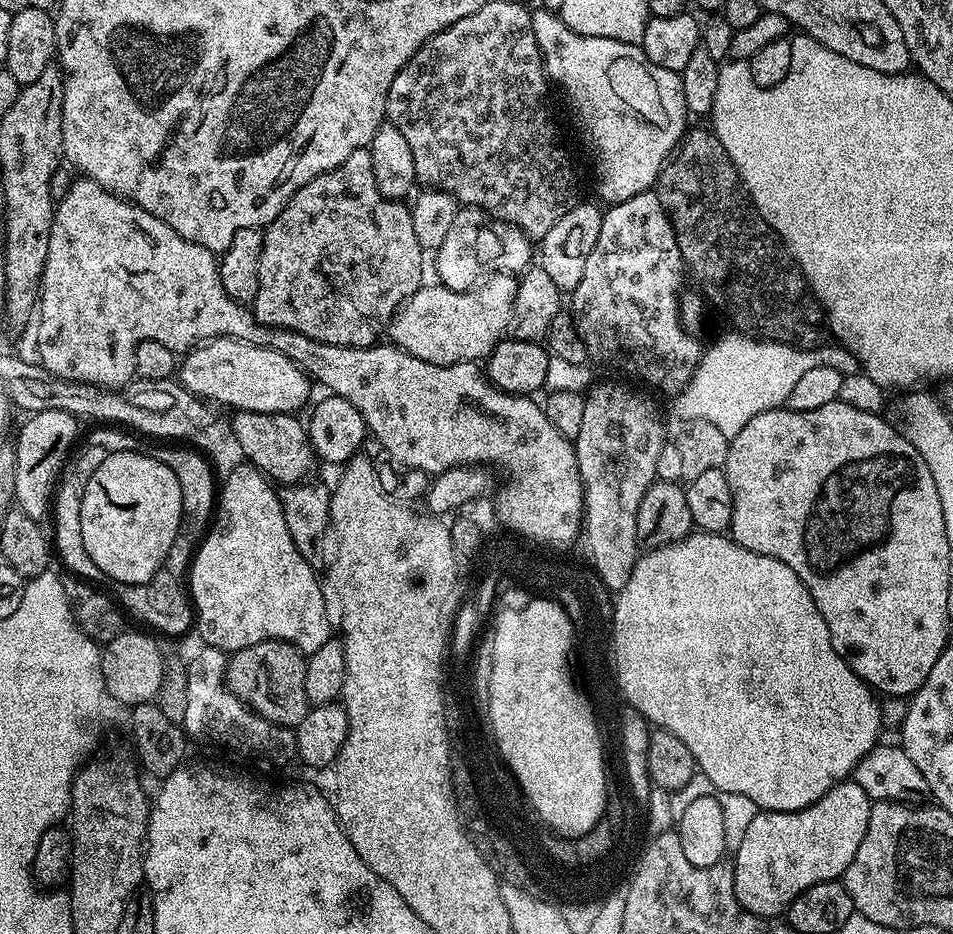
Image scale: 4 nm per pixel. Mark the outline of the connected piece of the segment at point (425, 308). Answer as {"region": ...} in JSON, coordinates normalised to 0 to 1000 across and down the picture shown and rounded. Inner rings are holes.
{"region":[[[532,294],[516,296],[509,304],[504,304],[501,308],[493,309],[492,313],[478,313],[483,310],[465,302],[442,303],[437,312],[411,335],[409,346],[405,351],[406,359],[411,359],[408,360],[410,367],[456,390],[478,390],[482,385],[499,388],[505,383],[510,383],[516,377],[516,372],[523,365],[530,363],[532,355],[529,354],[532,353],[533,346],[536,348],[539,343],[537,329],[544,300],[540,294]]]}

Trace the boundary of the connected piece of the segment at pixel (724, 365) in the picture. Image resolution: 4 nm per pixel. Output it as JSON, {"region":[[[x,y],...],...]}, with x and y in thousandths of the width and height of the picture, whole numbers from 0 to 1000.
{"region":[[[767,353],[738,374],[726,401],[721,404],[709,433],[721,449],[741,448],[749,452],[758,465],[768,468],[771,463],[805,437],[817,437],[826,424],[832,423],[835,406],[856,388],[850,378],[843,377],[831,366],[797,363]]]}

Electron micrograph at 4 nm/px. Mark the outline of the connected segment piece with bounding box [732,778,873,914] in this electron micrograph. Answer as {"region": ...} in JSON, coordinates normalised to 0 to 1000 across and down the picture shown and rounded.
{"region":[[[886,833],[874,838],[869,847],[863,849],[852,861],[838,865],[835,868],[824,867],[797,867],[794,874],[782,881],[781,896],[771,905],[772,916],[776,920],[775,934],[768,937],[770,953],[774,966],[779,966],[781,972],[794,979],[810,976],[813,972],[822,973],[832,963],[835,955],[832,943],[843,937],[843,934],[858,931],[866,927],[876,926],[880,923],[889,923],[894,920],[911,883],[911,872],[915,866],[916,858],[900,842],[897,834]]]}

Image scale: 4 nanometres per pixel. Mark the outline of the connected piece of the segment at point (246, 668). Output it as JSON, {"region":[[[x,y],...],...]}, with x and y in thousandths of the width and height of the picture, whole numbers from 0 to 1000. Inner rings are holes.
{"region":[[[273,683],[252,693],[247,695],[249,698],[244,702],[238,703],[235,712],[235,730],[241,740],[278,771],[294,777],[314,775],[325,757],[321,743],[323,708],[320,699],[311,691],[289,683]],[[256,692],[257,694],[252,694]]]}

